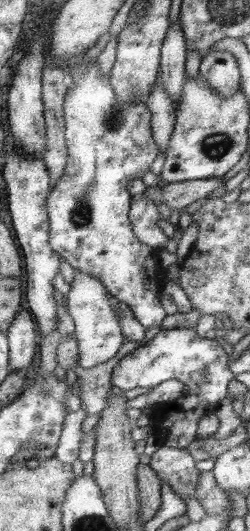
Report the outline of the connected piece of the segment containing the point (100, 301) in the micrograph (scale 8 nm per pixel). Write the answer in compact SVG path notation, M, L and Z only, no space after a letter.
M75 270L75 278L66 301L69 315L75 323L75 338L79 344L78 364L83 368L90 368L115 357L123 345L123 335L105 286L93 276Z

